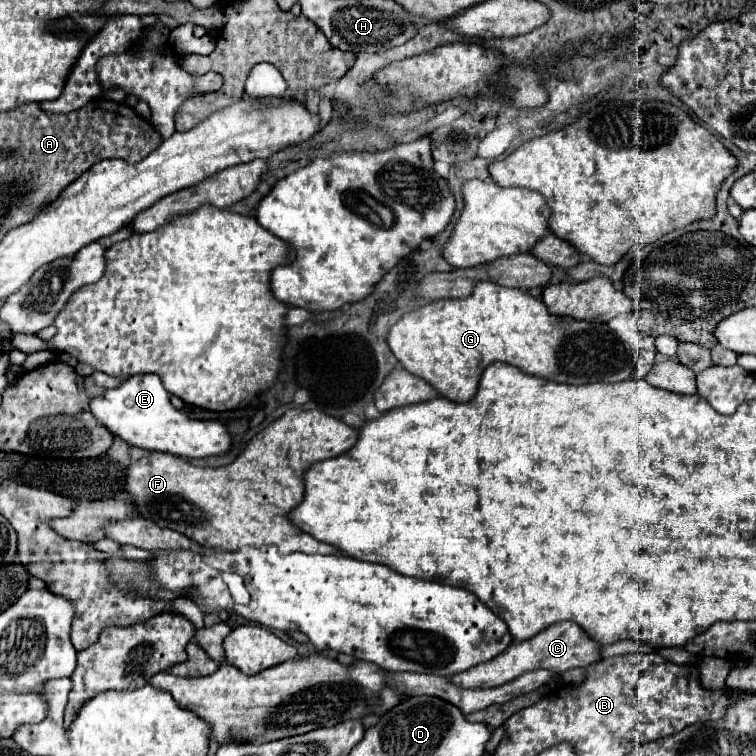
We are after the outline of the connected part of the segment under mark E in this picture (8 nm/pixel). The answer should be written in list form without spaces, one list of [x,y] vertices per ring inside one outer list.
[[[147,373],[147,375],[133,375],[129,377],[121,387],[117,389],[107,389],[101,397],[91,399],[91,413],[115,435],[121,437],[123,441],[127,441],[133,447],[141,447],[147,451],[163,451],[169,455],[177,455],[177,457],[187,457],[187,459],[195,459],[195,457],[209,457],[209,455],[223,455],[229,453],[231,449],[231,433],[227,433],[227,427],[219,421],[197,421],[197,419],[189,419],[183,411],[177,411],[171,401],[169,401],[169,393],[165,391],[159,375]]]

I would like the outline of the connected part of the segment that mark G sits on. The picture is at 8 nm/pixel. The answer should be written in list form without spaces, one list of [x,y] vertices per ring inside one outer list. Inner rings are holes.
[[[481,281],[475,285],[473,295],[465,299],[441,299],[431,305],[419,307],[413,313],[403,315],[389,331],[387,343],[399,363],[413,375],[425,379],[433,385],[439,395],[449,401],[467,403],[477,393],[477,383],[487,365],[501,361],[519,367],[523,373],[551,379],[555,383],[615,383],[629,379],[633,375],[635,363],[631,351],[625,343],[609,329],[607,323],[587,323],[571,317],[551,315],[543,301],[537,301],[521,289],[501,287],[491,281]]]

